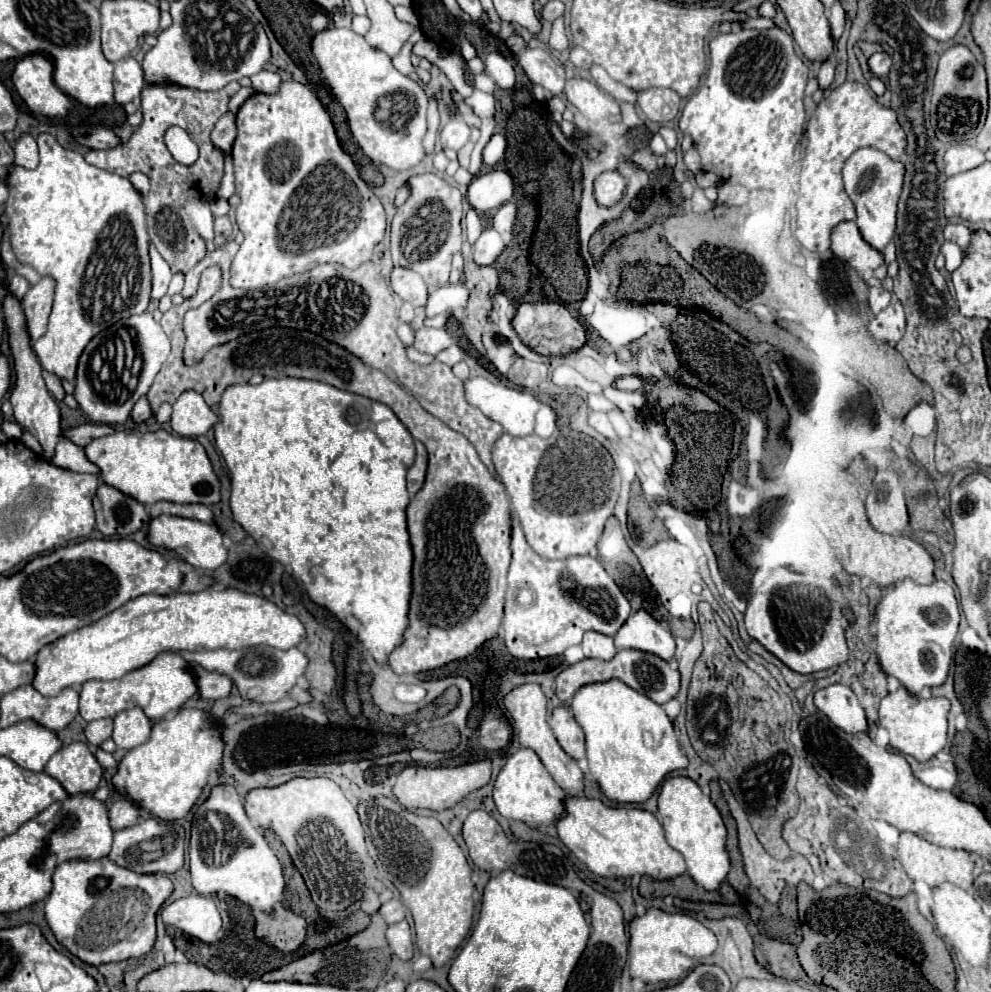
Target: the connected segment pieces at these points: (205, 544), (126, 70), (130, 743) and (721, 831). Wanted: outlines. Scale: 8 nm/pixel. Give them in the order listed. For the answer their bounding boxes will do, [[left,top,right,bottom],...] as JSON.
[[148,516,226,570],[114,58,144,104],[112,708,152,750],[658,776,730,890]]

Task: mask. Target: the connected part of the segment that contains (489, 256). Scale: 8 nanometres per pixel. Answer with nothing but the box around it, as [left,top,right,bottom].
[474,228,504,266]

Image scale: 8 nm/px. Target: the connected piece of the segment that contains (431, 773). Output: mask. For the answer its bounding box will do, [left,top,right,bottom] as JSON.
[394,760,492,810]

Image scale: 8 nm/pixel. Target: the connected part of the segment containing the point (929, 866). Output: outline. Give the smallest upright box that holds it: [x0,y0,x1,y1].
[898,832,974,892]

